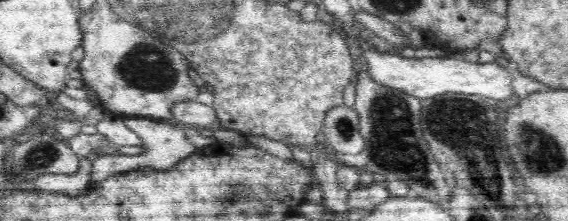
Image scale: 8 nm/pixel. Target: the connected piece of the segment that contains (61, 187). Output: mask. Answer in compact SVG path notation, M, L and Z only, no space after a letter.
M87 158L79 160L79 171L74 174L42 174L36 177L32 185L36 183L34 189L46 190L55 193L66 193L66 195L76 195L78 189L85 189L90 182L93 162Z

